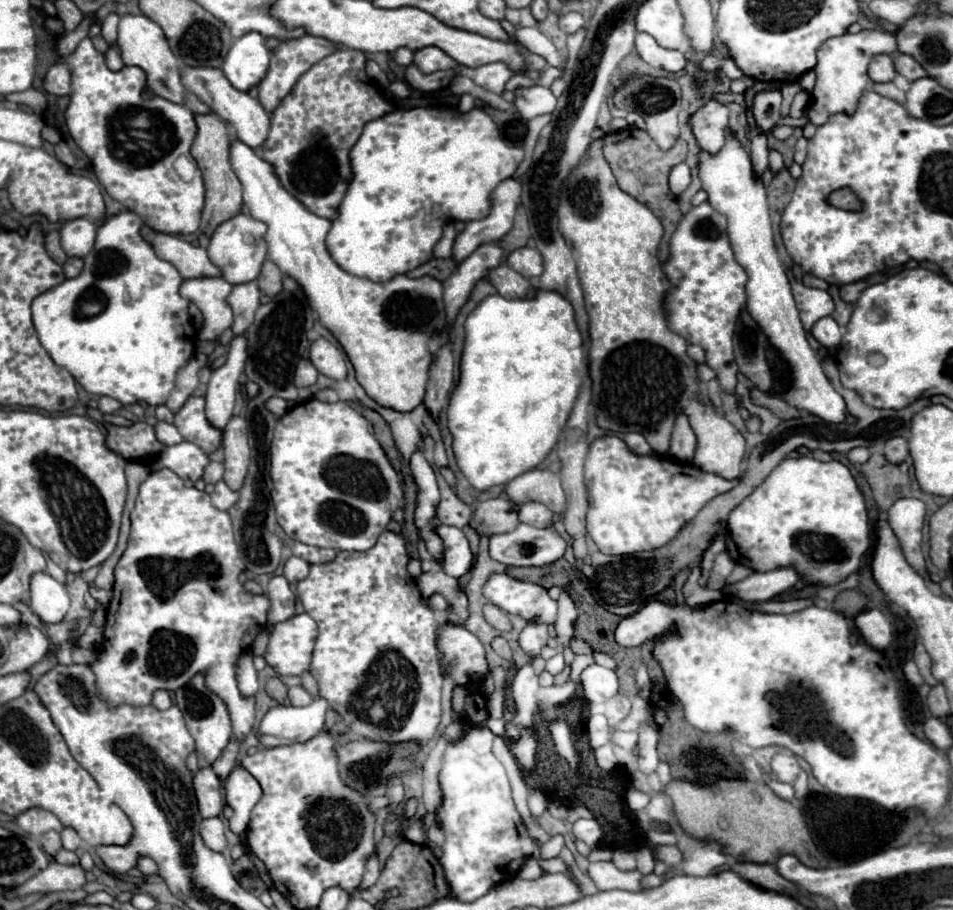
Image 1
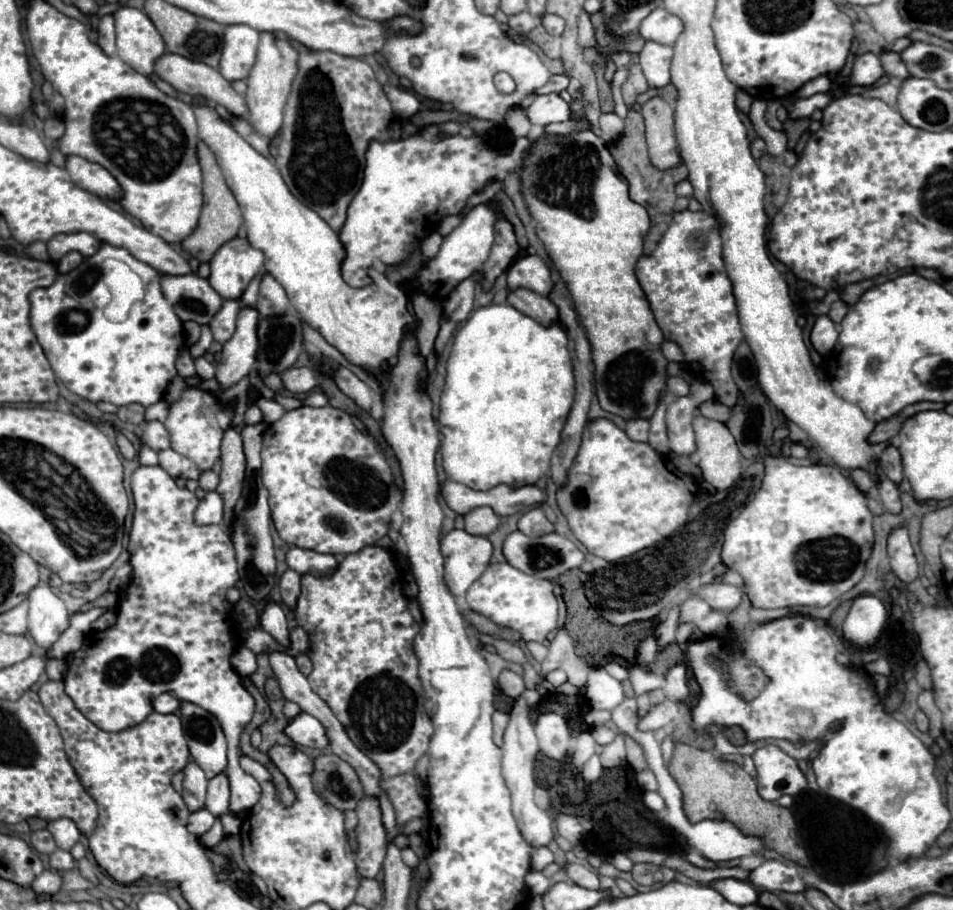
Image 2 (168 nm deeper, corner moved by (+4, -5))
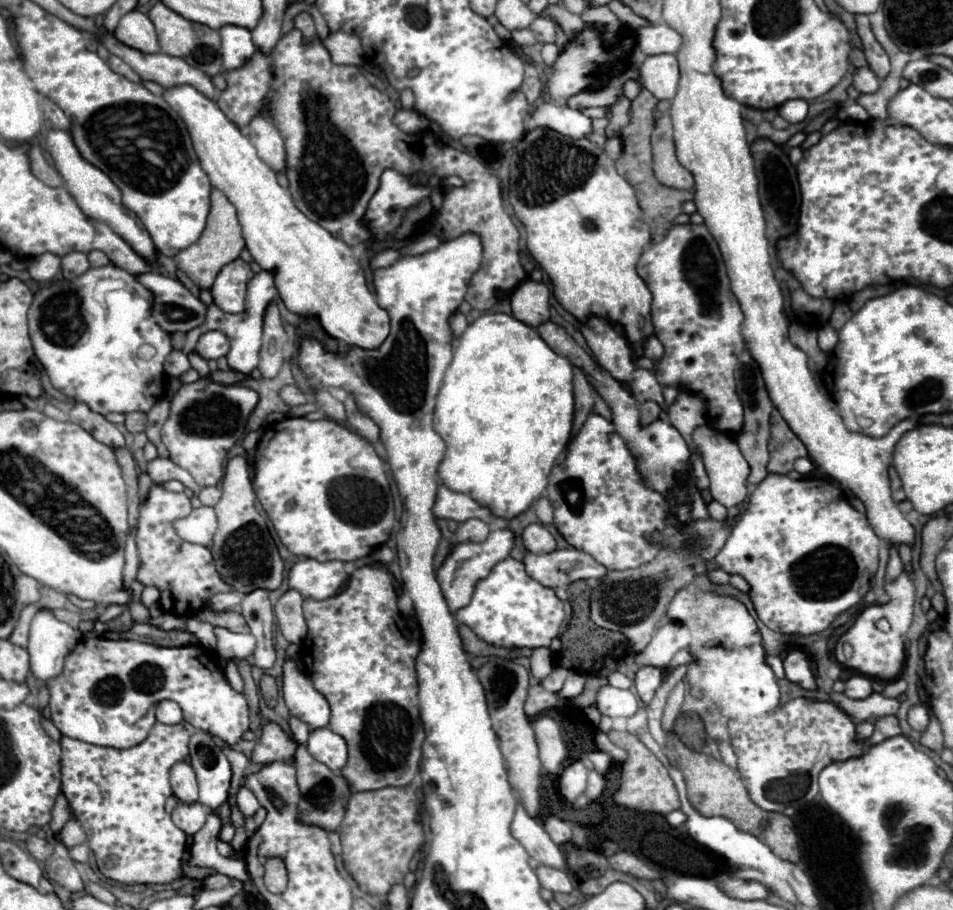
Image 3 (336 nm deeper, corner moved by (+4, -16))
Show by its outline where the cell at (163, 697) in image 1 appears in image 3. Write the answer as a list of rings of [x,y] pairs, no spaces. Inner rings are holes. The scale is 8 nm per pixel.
[[[163,700],[157,704],[157,720],[163,724],[179,724],[183,720],[181,706],[173,700]]]

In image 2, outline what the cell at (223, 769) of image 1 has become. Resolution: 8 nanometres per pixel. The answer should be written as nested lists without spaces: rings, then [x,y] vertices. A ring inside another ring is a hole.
[[[219,773],[213,779],[209,779],[207,787],[207,803],[205,807],[215,815],[221,817],[229,813],[230,787],[227,783],[227,775]]]

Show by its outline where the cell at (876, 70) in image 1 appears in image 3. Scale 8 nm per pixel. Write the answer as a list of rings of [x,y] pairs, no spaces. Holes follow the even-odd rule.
[[[859,68],[853,74],[853,86],[863,94],[871,94],[879,88],[879,78],[869,68]]]

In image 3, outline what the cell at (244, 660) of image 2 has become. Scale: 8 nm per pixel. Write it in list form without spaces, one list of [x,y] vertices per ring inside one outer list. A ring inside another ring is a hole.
[[[233,662],[227,664],[225,678],[227,678],[229,686],[231,686],[235,692],[243,692],[243,680],[241,680],[241,676],[239,676],[239,672],[237,672],[237,666],[235,666]]]

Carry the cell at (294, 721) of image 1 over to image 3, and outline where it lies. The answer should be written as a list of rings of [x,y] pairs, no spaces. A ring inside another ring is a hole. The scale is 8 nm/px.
[[[319,728],[309,734],[307,742],[309,754],[323,762],[333,772],[339,772],[347,764],[347,742],[343,736],[335,734],[331,728]]]

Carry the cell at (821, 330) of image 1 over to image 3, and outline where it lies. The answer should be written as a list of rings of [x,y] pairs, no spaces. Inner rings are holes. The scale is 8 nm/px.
[[[825,324],[825,326],[819,328],[819,348],[823,352],[831,352],[837,346],[837,340],[839,340],[837,332],[829,324]]]

